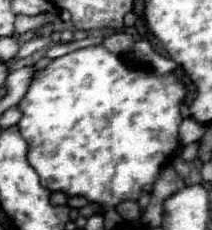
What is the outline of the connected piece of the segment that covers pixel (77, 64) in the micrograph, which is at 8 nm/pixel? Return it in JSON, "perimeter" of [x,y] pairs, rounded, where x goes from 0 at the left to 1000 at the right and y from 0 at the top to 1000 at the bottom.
{"perimeter":[[[420,200],[420,209],[354,217],[335,235],[307,235],[288,252],[259,252],[222,296],[175,313],[127,417],[90,443],[90,470],[108,487],[108,513],[90,522],[90,557],[99,557],[99,591],[137,626],[137,678],[127,678],[137,713],[184,757],[193,800],[212,817],[231,817],[241,835],[288,826],[288,835],[316,835],[325,852],[401,852],[420,878],[467,878],[486,896],[552,896],[580,870],[646,870],[665,852],[665,835],[712,835],[712,809],[722,809],[759,722],[788,704],[788,687],[807,687],[807,670],[844,635],[835,557],[844,557],[844,530],[863,522],[844,496],[844,452],[863,435],[873,435],[873,374],[844,357],[844,339],[825,322],[741,330],[712,296],[656,287],[656,278],[599,278],[599,261],[580,243],[552,243],[514,217],[495,217],[486,200]]]}

